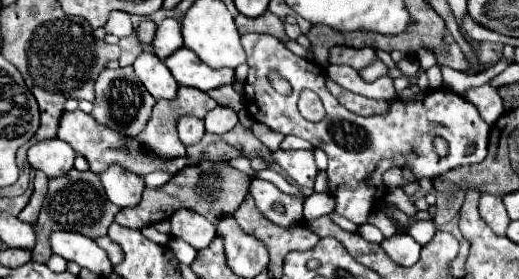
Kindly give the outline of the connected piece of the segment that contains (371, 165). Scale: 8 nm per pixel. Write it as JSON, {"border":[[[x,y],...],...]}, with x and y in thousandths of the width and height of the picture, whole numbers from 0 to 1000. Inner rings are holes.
{"border":[[[482,115],[466,129],[466,165],[478,194],[478,287],[470,301],[470,366],[489,430],[513,444],[539,480],[566,480],[593,502],[601,523],[620,530],[632,552],[632,695],[647,717],[644,767],[678,789],[682,803],[705,803],[724,738],[736,731],[744,667],[736,624],[748,602],[786,602],[802,645],[844,638],[855,616],[890,595],[917,588],[936,566],[944,452],[925,423],[917,380],[882,337],[844,315],[829,323],[813,358],[759,358],[748,401],[724,416],[690,416],[655,380],[655,366],[628,315],[628,251],[601,215],[574,208],[524,122]],[[520,258],[536,258],[563,308],[559,344],[543,344],[516,287]],[[582,315],[597,315],[617,337],[628,387],[620,437],[597,437],[582,423],[570,387]],[[829,437],[844,437],[844,459],[829,459]],[[848,487],[863,509],[863,552],[848,559],[836,530],[836,495]],[[902,530],[913,530],[902,552]]]}

